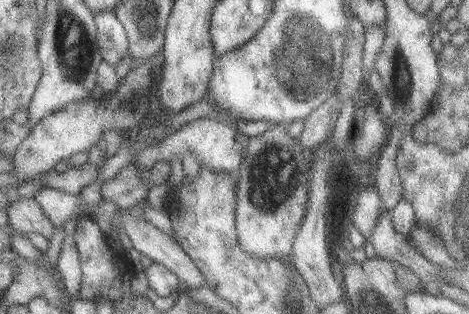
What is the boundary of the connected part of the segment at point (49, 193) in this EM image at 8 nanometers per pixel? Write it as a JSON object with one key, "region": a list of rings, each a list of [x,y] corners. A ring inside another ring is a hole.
{"region":[[[44,188],[38,190],[32,199],[40,205],[54,229],[62,228],[62,223],[80,213],[77,194]]]}

